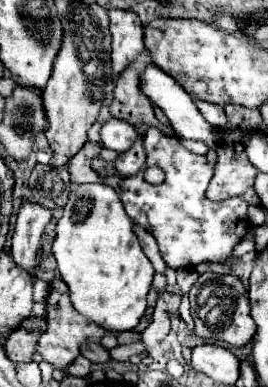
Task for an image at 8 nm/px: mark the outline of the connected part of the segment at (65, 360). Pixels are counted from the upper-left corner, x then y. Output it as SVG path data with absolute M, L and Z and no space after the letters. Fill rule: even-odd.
M54 278L50 280L50 296L46 300L46 322L48 328L42 334L42 338L38 340L38 354L50 362L54 368L66 368L70 362L76 360L76 356L80 354L80 346L88 344L88 342L100 342L102 336L106 334L106 330L86 318L82 318L82 314L78 314L70 302L70 292L66 288L66 282L62 282L62 278Z

